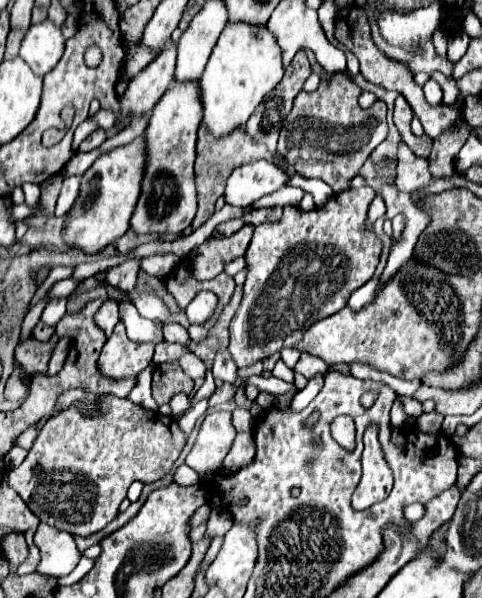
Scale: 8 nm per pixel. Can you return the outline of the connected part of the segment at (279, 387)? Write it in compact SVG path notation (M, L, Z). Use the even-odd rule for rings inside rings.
M254 375L251 377L261 377L261 387L257 387L260 389L260 391L265 391L267 393L270 393L274 397L283 395L286 393L291 393L292 395L295 395L297 393L297 388L295 384L287 383L281 379L278 379L274 376L271 376L269 378L264 378L260 375Z

